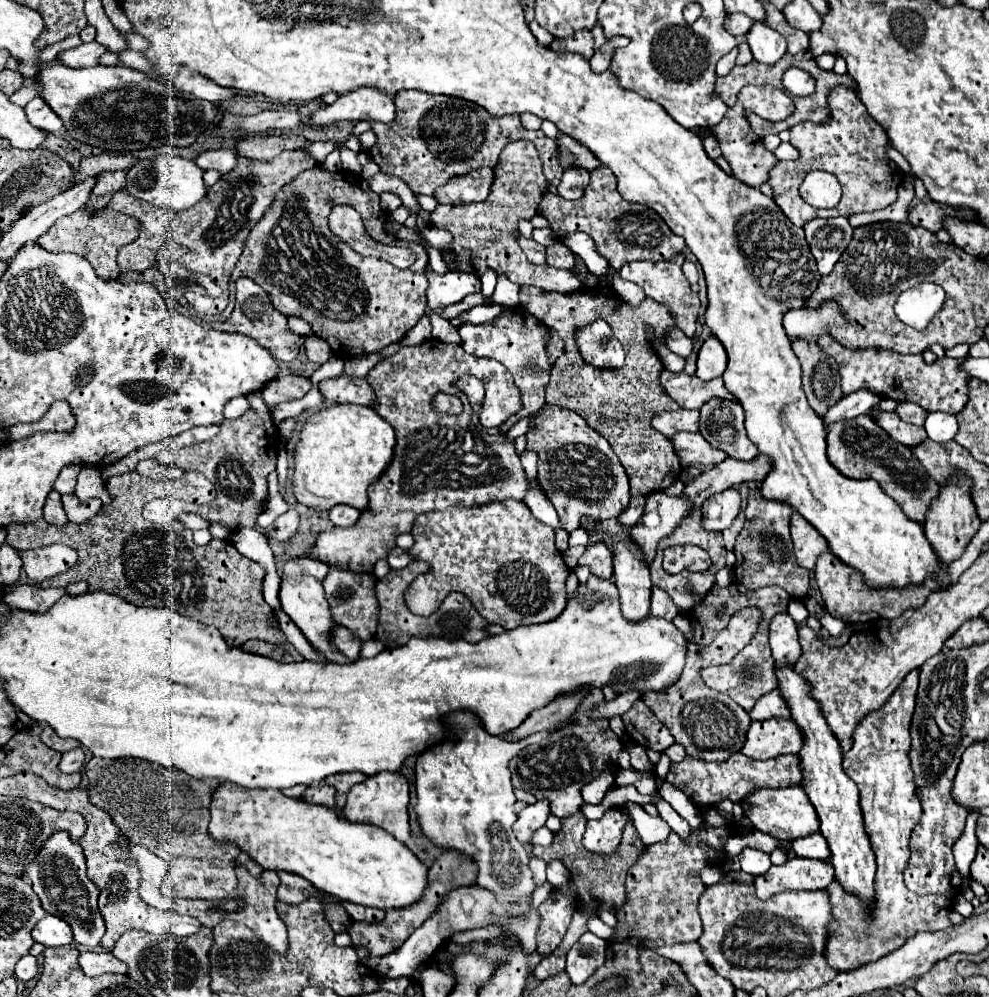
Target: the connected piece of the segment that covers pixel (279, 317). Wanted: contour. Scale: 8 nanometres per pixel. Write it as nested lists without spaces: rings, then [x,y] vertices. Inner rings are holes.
[[[243,277],[235,285],[237,285],[237,303],[235,303],[235,309],[231,313],[231,319],[221,323],[219,329],[221,331],[235,331],[235,333],[243,333],[247,337],[253,337],[259,345],[263,345],[269,351],[273,351],[273,355],[279,361],[295,361],[299,351],[301,351],[301,347],[303,347],[303,343],[305,343],[305,337],[289,331],[287,317],[273,307],[269,293],[263,287],[259,287],[255,281]]]

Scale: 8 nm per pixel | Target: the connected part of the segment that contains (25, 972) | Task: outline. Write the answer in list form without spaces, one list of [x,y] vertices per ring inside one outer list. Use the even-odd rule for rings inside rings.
[[[27,953],[27,955],[23,955],[19,961],[17,961],[17,967],[15,967],[15,977],[19,979],[19,981],[31,981],[35,975],[37,975],[37,959],[31,955],[31,953]]]

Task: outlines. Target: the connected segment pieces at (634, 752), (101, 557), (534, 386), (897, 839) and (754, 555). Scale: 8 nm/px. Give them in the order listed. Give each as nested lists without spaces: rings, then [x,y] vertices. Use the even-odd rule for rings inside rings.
[[[631,743],[627,747],[629,755],[631,755],[631,765],[637,769],[637,771],[647,771],[647,773],[653,773],[653,763],[649,761],[647,757],[647,749],[639,743]]]
[[[135,471],[115,475],[107,481],[113,497],[111,507],[101,509],[85,527],[67,523],[63,529],[55,529],[45,521],[37,521],[37,525],[9,525],[7,543],[11,547],[19,543],[19,549],[63,543],[79,553],[75,569],[43,581],[43,589],[85,581],[91,593],[105,591],[119,595],[139,607],[171,607],[193,621],[213,625],[231,647],[241,647],[249,639],[285,643],[273,609],[263,601],[265,569],[241,555],[231,541],[211,541],[205,547],[197,547],[187,527],[163,527],[141,517],[145,503],[163,497],[161,485],[153,483]]]
[[[515,309],[515,313],[507,313],[491,323],[483,323],[483,325],[461,325],[459,327],[459,335],[461,335],[461,347],[467,353],[473,355],[481,355],[481,357],[491,357],[497,359],[499,363],[503,363],[507,367],[507,371],[515,377],[515,385],[521,391],[521,409],[511,415],[511,419],[507,419],[503,425],[493,428],[485,428],[480,424],[479,412],[485,396],[483,383],[473,376],[465,375],[457,381],[458,389],[469,397],[469,403],[472,407],[472,423],[482,432],[489,435],[497,433],[505,433],[509,431],[519,419],[539,411],[545,405],[545,385],[549,381],[549,371],[551,365],[547,361],[547,353],[543,349],[543,329],[545,325],[535,319],[531,313]]]
[[[911,671],[893,695],[879,711],[867,713],[853,733],[853,747],[843,757],[845,773],[857,783],[861,793],[861,809],[865,819],[865,831],[869,835],[875,859],[875,917],[867,921],[863,917],[863,905],[859,901],[845,901],[843,889],[833,881],[827,891],[831,897],[833,923],[831,937],[827,941],[827,959],[839,971],[857,969],[865,963],[881,959],[887,953],[899,949],[909,937],[919,931],[941,931],[953,927],[949,913],[953,911],[951,895],[915,895],[905,887],[903,873],[909,863],[909,839],[911,831],[923,815],[921,797],[911,771],[911,717],[915,709],[915,695],[919,685],[919,671]]]
[[[759,491],[749,493],[747,501],[747,521],[743,531],[737,537],[735,543],[735,579],[745,585],[747,589],[761,589],[769,585],[777,585],[785,589],[793,599],[803,599],[809,591],[809,571],[799,567],[793,555],[793,543],[791,543],[791,533],[789,533],[789,523],[791,523],[791,513],[793,509],[789,505],[779,505],[777,501],[763,501],[759,497]]]

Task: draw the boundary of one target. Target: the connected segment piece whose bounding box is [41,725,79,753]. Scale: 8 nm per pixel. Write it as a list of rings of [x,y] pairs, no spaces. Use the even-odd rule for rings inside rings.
[[[43,725],[41,739],[43,739],[43,743],[45,743],[47,747],[51,747],[51,749],[55,749],[55,751],[59,751],[59,753],[65,753],[65,751],[71,751],[71,749],[79,747],[79,741],[59,737],[59,735],[49,727],[49,725]]]

